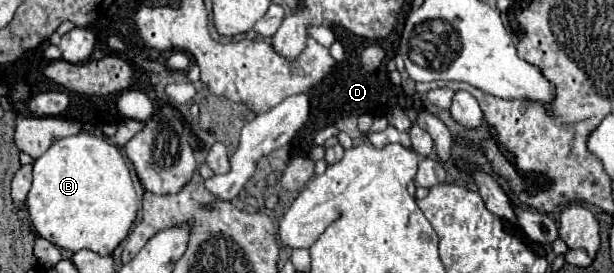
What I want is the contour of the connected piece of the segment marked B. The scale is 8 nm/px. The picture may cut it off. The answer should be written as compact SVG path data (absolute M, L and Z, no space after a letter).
M79 132L69 138L61 138L35 160L33 186L27 196L27 212L33 228L41 238L47 238L55 246L67 252L79 252L83 248L97 254L111 254L119 242L127 236L139 210L139 198L131 180L131 166L115 144L109 144L99 132Z

